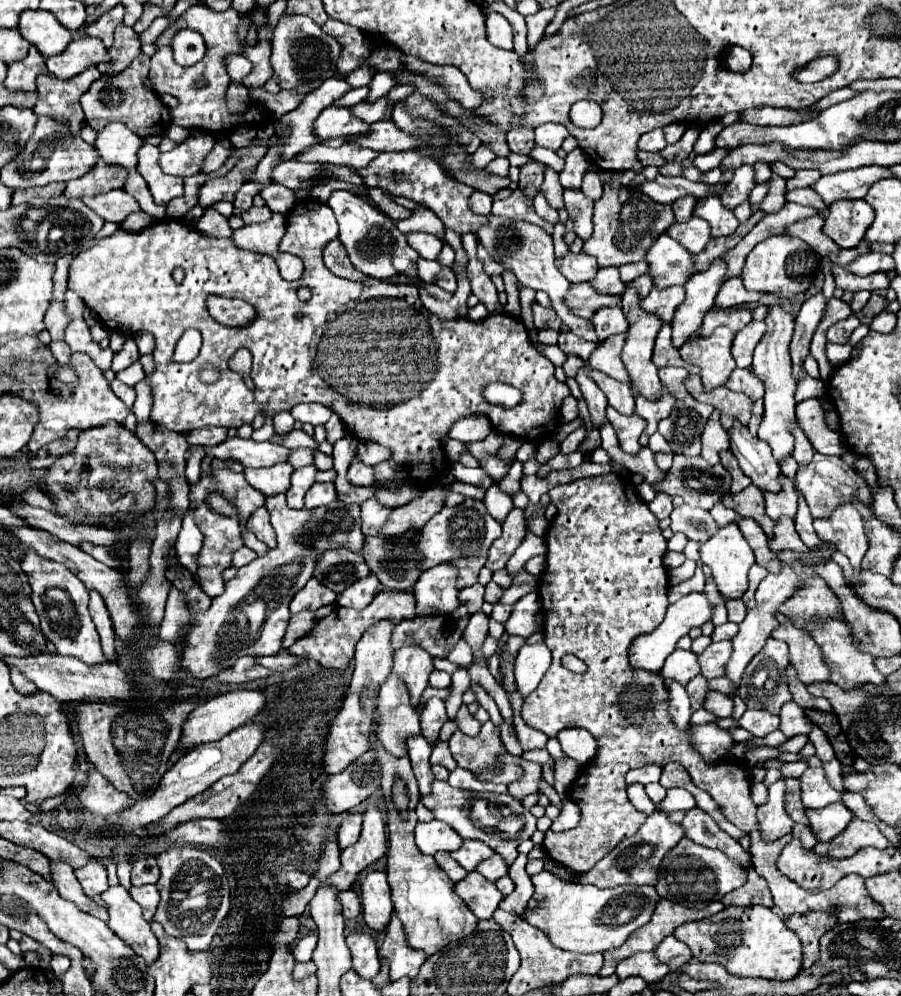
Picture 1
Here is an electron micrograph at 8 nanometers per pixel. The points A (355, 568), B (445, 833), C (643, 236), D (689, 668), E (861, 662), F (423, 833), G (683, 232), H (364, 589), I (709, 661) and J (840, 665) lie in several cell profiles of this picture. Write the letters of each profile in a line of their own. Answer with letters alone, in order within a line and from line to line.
A
B F
C
D
E J
G
H
I

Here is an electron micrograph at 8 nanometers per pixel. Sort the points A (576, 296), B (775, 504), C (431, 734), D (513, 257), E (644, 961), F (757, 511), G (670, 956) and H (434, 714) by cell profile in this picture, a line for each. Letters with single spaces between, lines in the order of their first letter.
A
B
C H
D
E
F
G

